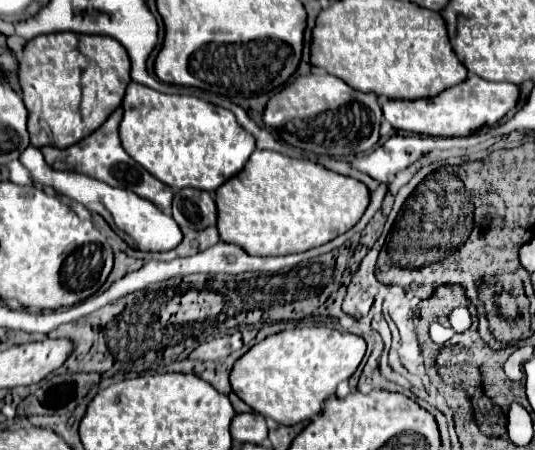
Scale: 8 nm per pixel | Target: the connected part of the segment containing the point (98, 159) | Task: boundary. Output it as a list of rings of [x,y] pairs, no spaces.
[[[116,108],[110,118],[96,130],[92,132],[90,136],[86,136],[84,140],[80,140],[78,144],[70,146],[70,148],[56,148],[56,146],[42,146],[42,154],[46,158],[46,162],[54,168],[54,170],[70,170],[70,172],[78,172],[78,174],[86,174],[86,176],[92,176],[100,182],[106,182],[110,186],[116,186],[116,188],[126,188],[126,190],[132,190],[136,192],[138,196],[154,202],[158,208],[166,210],[172,206],[172,190],[162,184],[160,180],[156,180],[146,168],[142,168],[138,162],[134,162],[126,150],[122,148],[120,144],[120,136],[118,136],[118,126],[120,126],[120,120],[122,120],[122,108]]]

